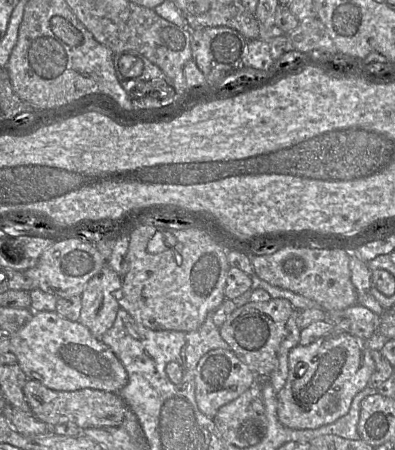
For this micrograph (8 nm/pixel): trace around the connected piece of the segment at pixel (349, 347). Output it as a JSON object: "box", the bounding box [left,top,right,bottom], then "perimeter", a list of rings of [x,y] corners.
{"box":[277,318,375,429],"perimeter":[[[346,318],[334,324],[333,330],[313,343],[293,347],[288,354],[288,377],[284,387],[277,395],[277,414],[282,425],[291,429],[317,429],[329,425],[346,415],[353,398],[368,386],[375,370],[367,340],[350,333],[350,321]]]}

